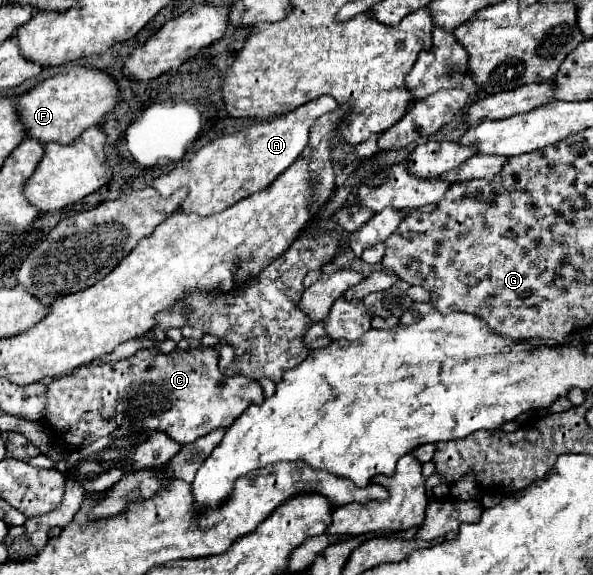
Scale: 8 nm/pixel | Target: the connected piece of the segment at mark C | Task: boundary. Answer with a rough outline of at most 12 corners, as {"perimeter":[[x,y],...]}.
{"perimeter":[[141,348],[49,384],[71,446],[115,428],[189,444],[265,400],[201,348]]}

